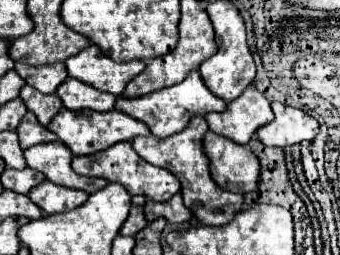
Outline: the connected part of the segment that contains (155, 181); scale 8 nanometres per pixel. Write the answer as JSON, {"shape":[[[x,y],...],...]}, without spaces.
{"shape":[[[117,142],[107,150],[89,154],[89,156],[73,156],[73,170],[77,174],[83,176],[97,176],[97,178],[107,178],[109,182],[117,182],[123,184],[127,188],[129,194],[141,194],[149,200],[155,202],[167,202],[171,196],[175,196],[181,190],[179,180],[165,168],[159,166],[151,166],[149,162],[145,162],[129,142]]]}

